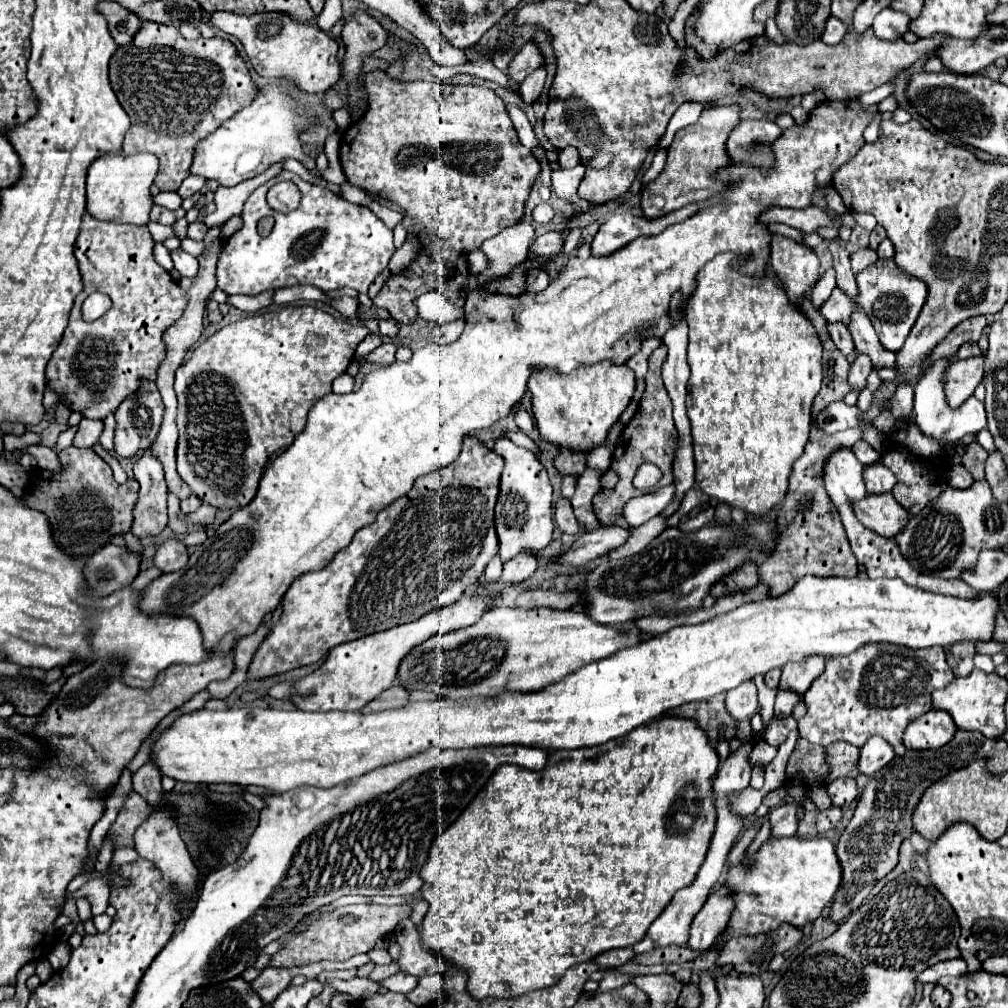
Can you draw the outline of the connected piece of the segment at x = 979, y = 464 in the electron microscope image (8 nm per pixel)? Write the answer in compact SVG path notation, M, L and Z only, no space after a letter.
M974 441L972 445L966 447L968 451L964 451L962 455L962 465L974 475L976 481L984 479L984 459L988 457L988 453Z

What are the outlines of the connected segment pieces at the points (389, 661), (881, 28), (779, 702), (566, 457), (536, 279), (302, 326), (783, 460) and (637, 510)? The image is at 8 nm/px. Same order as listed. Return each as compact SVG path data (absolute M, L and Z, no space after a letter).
M476 583L456 603L438 607L412 623L396 625L392 629L378 631L350 643L342 643L326 655L324 665L320 665L314 673L294 683L296 697L292 699L292 703L298 709L306 709L306 711L330 711L330 709L360 711L366 703L370 703L382 691L394 685L394 681L398 679L398 667L404 655L412 651L412 647L424 643L432 635L450 633L450 631L474 625L488 609L496 607L498 601L500 601L498 593L486 591L482 583Z
M886 7L876 15L872 29L876 37L886 39L886 41L896 41L896 39L902 39L902 35L910 29L910 23L912 19L906 13Z
M778 689L776 693L776 705L774 705L774 713L778 719L786 717L792 713L792 709L800 703L800 695L796 691L790 689Z
M560 451L558 459L554 461L554 467L560 473L582 473L586 469L584 465L586 453L570 453L570 451Z
M540 269L538 273L528 273L528 291L542 291L544 287L548 287L550 275L546 269Z
M300 305L300 306L283 306L278 310L262 313L262 315L254 315L254 317L244 317L236 323L230 323L226 327L222 327L220 331L216 331L212 337L208 337L204 343L200 343L190 359L186 359L186 363L182 363L176 371L176 393L178 393L178 427L180 427L180 443L178 443L178 471L180 477L190 485L190 489L206 503L212 503L214 507L222 509L222 507L244 507L248 505L256 491L258 491L258 481L262 477L262 471L266 467L266 461L272 453L276 453L280 447L290 447L294 437L298 433L304 431L306 427L306 417L310 407L324 395L332 393L332 381L336 377L340 377L342 373L346 373L346 367L350 365L350 361L354 359L356 347L358 343L370 335L370 331L366 327L358 325L351 325L346 321L338 321L336 317L322 311L322 309L314 305Z
M720 253L712 261L708 261L700 269L700 273L696 277L698 287L696 287L696 291L692 293L692 299L688 299L688 305L686 305L686 321L688 321L688 327L690 327L690 333L688 333L688 339L690 339L688 341L690 379L688 379L686 407L688 407L690 425L692 425L692 437L694 437L696 483L702 487L702 491L708 497L714 497L716 501L726 503L728 507L738 507L738 509L742 509L750 515L764 515L774 505L784 501L792 463L804 453L804 445L808 443L810 421L812 421L810 409L812 409L812 401L818 395L820 383L822 383L822 345L818 341L818 335L816 335L816 329L812 327L812 323L800 313L800 309L796 309L788 303L788 297L784 295L784 291L776 283L770 267L768 267L768 271L762 279L752 279L752 277L746 277L746 275L740 275L740 273L732 271L730 269L732 259L736 259L736 257Z
M672 485L658 489L654 493L646 493L646 495L638 495L632 497L622 511L622 517L628 521L630 527L638 527L642 523L646 523L648 519L656 517L670 501L672 501Z

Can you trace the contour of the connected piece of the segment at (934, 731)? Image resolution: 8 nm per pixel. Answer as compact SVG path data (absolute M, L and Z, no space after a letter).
M930 711L928 715L922 715L916 719L916 723L908 725L908 731L904 733L904 745L906 749L940 749L946 743L952 741L952 735L956 733L956 725L944 711Z

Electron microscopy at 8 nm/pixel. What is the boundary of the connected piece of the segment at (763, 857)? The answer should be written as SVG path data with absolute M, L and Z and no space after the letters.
M798 835L766 839L756 853L744 853L740 863L728 869L722 887L732 891L734 909L716 939L714 951L720 953L732 937L766 935L784 923L792 927L812 923L832 901L840 885L840 873L834 845L828 839L802 839Z

